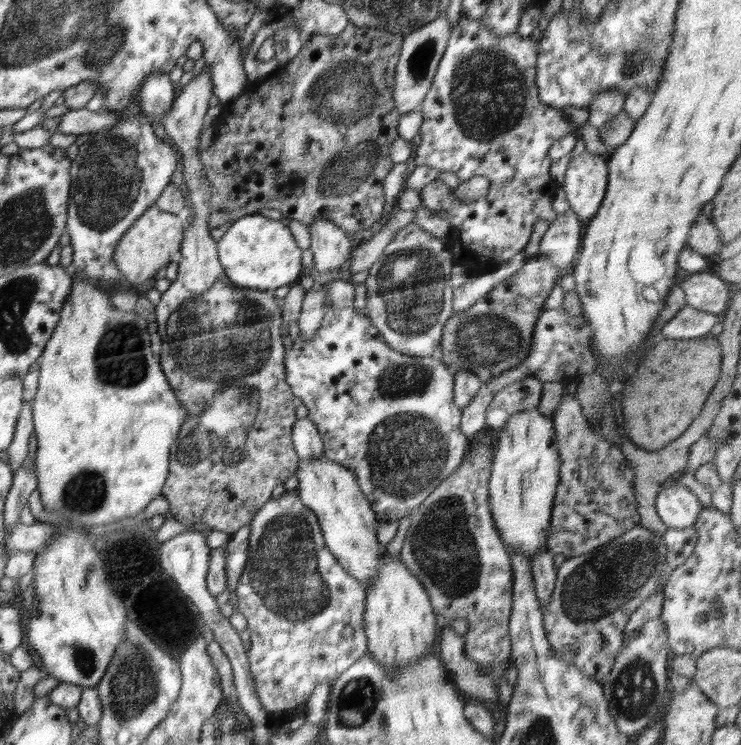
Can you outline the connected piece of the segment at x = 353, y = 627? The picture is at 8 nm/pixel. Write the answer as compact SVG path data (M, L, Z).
M296 490L285 491L280 498L268 499L262 505L262 508L256 512L256 516L250 520L248 525L250 525L248 562L244 566L242 576L238 579L238 586L233 594L233 599L237 603L237 611L244 615L244 618L247 620L247 628L250 630L250 639L246 645L247 658L248 664L250 664L250 674L252 674L254 684L256 684L256 694L258 694L260 704L262 704L262 708L266 712L269 712L272 716L280 717L292 714L296 706L307 702L308 697L314 692L314 688L318 684L322 684L322 682L333 683L340 674L367 653L366 633L364 630L364 611L366 608L367 592L358 583L358 579L352 573L348 573L328 551L316 515L300 500Z

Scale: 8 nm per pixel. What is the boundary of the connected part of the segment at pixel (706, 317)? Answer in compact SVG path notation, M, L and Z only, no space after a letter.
M686 305L661 330L665 339L700 339L709 336L719 318Z

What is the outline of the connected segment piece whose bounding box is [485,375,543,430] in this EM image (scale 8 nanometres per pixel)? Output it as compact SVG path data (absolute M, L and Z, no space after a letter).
M530 375L498 389L490 404L487 404L486 429L501 430L514 414L536 408L542 398L542 389L543 382L536 375Z

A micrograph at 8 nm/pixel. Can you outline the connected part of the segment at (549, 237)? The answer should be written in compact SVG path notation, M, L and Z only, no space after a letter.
M569 209L557 215L540 241L537 256L548 258L562 276L574 272L572 260L581 249L585 226L580 217Z

